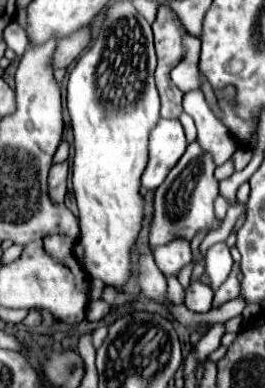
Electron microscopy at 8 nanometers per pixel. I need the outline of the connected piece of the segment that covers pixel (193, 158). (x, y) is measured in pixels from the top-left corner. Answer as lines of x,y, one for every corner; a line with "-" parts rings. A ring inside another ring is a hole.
192,141
186,153
180,157
176,167
168,173
166,181
156,189
154,195
154,221
150,229
150,245
158,247
176,237
192,241
192,237
204,229
216,229
220,223
214,217
212,203
218,197
218,181
212,177
212,169
216,169
210,153
202,153
198,141

